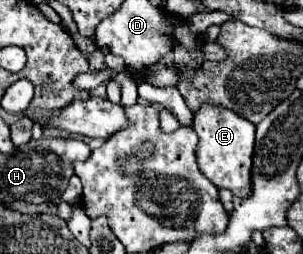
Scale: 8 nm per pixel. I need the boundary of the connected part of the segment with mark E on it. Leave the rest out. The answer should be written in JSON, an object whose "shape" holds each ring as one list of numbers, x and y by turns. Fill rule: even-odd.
{"shape":[[201,105,201,109,195,113,193,129,199,135,197,165,203,171,203,175,211,179,219,189,229,189,237,197,249,197,255,125,225,107]]}

